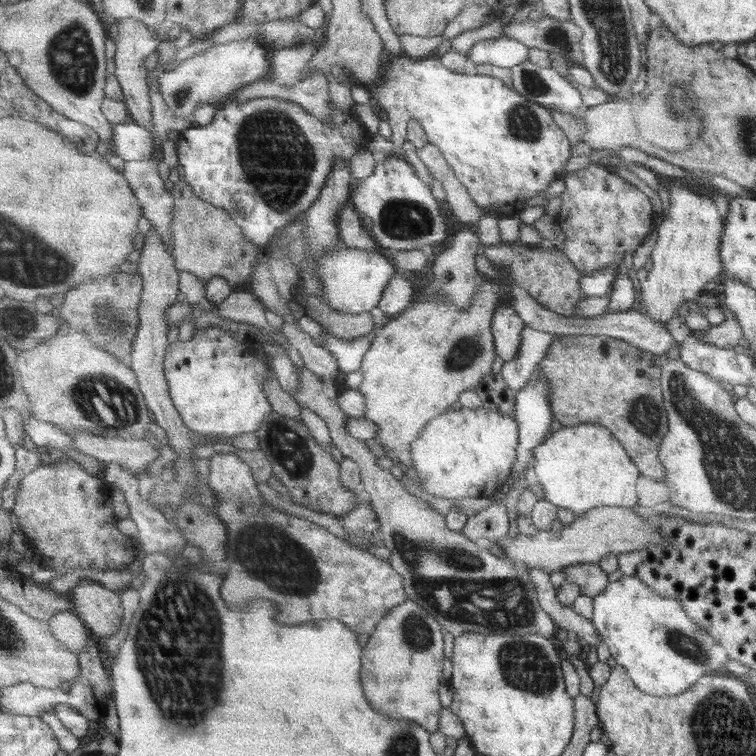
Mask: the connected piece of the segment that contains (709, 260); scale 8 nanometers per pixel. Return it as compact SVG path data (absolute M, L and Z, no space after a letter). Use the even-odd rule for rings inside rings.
M671 180L667 188L667 192L669 192L667 208L660 220L660 225L656 228L656 242L650 253L652 265L647 272L641 273L640 294L637 297L639 312L648 314L649 317L663 325L667 324L671 317L678 316L677 310L684 302L693 301L695 297L702 294L703 286L707 282L719 281L722 272L721 259L719 259L719 240L723 230L723 219L716 211L715 203L711 197L695 193L677 180Z

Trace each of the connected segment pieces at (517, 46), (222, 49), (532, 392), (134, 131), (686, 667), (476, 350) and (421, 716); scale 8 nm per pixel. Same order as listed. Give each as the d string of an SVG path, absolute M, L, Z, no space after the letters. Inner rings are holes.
M506 37L477 42L469 56L478 65L494 64L510 69L530 60L528 46Z
M257 36L215 45L179 62L169 71L159 70L156 73L159 92L177 118L189 120L199 104L224 106L225 102L232 100L237 89L262 80L271 72L276 51L271 42L261 42Z
M536 370L532 376L532 380L525 386L525 389L518 393L516 397L516 410L513 420L520 427L520 445L517 450L517 462L513 465L511 473L507 479L501 481L501 485L497 485L497 489L488 496L488 499L493 503L499 503L509 496L509 492L513 490L513 484L525 474L525 470L531 467L533 461L533 450L540 446L545 438L548 437L551 421L553 420L552 408L550 407L550 384L548 379L544 380L544 374L540 370Z
M135 122L114 125L115 136L109 140L113 154L126 160L153 159L153 133Z
M621 576L617 581L607 581L605 588L592 597L592 609L591 623L607 644L610 656L625 669L626 675L642 693L658 697L673 696L689 689L699 677L725 673L725 663L729 659L723 648L699 626L695 626L695 622L687 618L675 600L657 596L637 578Z
M482 274L479 275L479 279L477 280L477 292L473 293L473 304L469 305L469 307L465 307L465 309L459 309L459 307L453 303L453 299L445 299L445 301L443 301L443 299L441 299L443 295L441 295L439 299L435 299L433 295L427 294L427 289L424 289L427 285L428 284L420 288L418 293L418 295L427 295L427 297L423 297L421 301L418 301L417 297L415 303L409 307L409 309L404 310L400 315L390 319L383 327L377 330L377 337L372 342L369 351L367 351L365 360L363 360L360 369L361 373L363 373L364 380L359 390L367 400L367 412L365 412L365 417L381 427L381 433L378 435L379 438L375 438L375 440L381 443L381 446L385 448L385 452L387 452L386 456L393 459L396 466L406 470L412 470L414 468L412 456L413 442L417 441L417 438L420 437L420 433L424 430L425 426L427 426L427 423L433 420L433 418L451 411L449 406L455 404L455 402L460 402L461 393L476 390L483 381L484 376L492 374L493 362L495 362L495 358L497 358L498 355L492 322L497 306L501 305L501 302L509 301L507 287L503 284L497 284L497 282L491 280L491 278L485 278L485 275Z
M408 599L380 620L364 646L361 682L375 710L389 717L415 721L430 733L441 730L439 686L443 676L445 640L441 623L420 603Z

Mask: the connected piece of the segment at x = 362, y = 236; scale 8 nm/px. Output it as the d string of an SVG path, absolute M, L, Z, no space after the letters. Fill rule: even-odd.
M347 206L341 212L339 220L341 237L346 246L359 248L359 250L379 250L379 244L375 239L374 232L367 232L363 228L362 216L354 206Z

